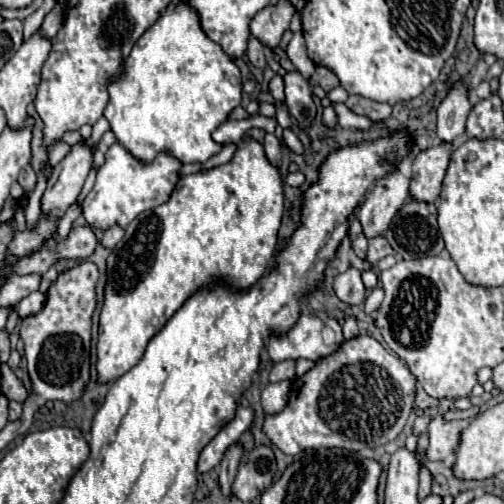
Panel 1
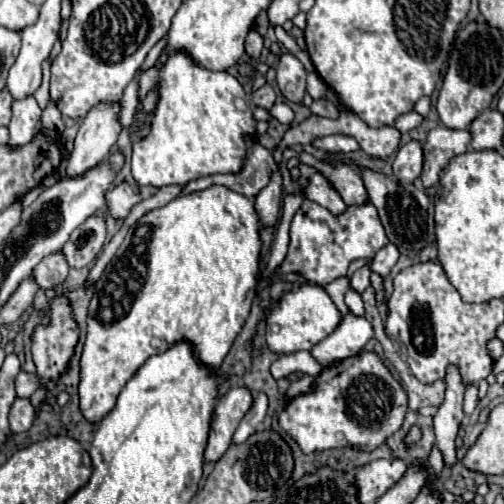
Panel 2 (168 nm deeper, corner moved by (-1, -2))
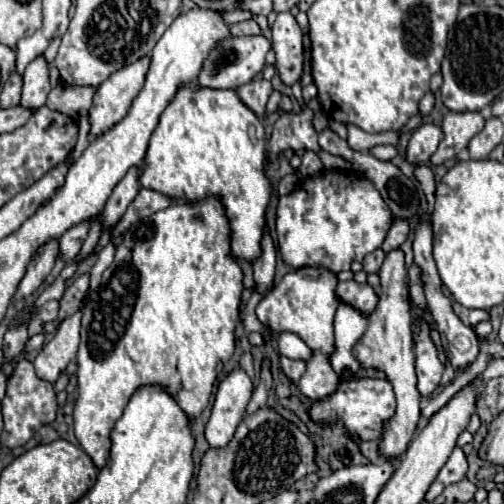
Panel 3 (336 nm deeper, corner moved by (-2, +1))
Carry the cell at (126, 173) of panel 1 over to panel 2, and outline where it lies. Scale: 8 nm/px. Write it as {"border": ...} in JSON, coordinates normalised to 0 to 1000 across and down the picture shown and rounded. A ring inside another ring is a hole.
{"border":[[[250,361],[238,369],[222,369],[210,381],[210,413],[226,433],[250,433],[254,421],[262,417],[266,405],[278,397],[290,397],[310,385],[306,369],[282,369],[282,373],[262,373]]]}

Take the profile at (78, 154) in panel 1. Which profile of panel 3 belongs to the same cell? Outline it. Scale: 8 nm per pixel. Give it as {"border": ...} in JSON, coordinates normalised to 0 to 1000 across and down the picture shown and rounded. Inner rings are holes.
{"border":[[[284,113],[236,141],[228,141],[196,177],[188,181],[185,208],[177,216],[177,272],[196,272],[244,232],[252,232],[264,196],[284,173],[288,145],[296,133],[296,113]]]}

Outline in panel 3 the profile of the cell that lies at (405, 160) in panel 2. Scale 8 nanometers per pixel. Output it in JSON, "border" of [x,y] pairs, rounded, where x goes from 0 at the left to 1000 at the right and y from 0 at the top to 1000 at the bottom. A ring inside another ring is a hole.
{"border":[[[855,244],[831,248],[815,264],[815,276],[812,276],[812,288],[808,288],[808,304],[804,304],[808,323],[815,323],[819,331],[851,323],[851,312],[867,300],[875,272],[879,272],[879,264],[867,248],[855,248]]]}

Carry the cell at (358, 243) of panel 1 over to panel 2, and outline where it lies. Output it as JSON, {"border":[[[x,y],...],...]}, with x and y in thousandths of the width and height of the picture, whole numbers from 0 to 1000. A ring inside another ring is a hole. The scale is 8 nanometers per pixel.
{"border":[[[623,341],[623,345],[611,353],[611,369],[607,369],[607,377],[603,377],[603,389],[607,389],[611,397],[623,397],[623,401],[639,405],[643,413],[655,413],[655,421],[663,421],[663,425],[687,417],[687,405],[683,405],[683,397],[675,393],[675,385],[655,369],[655,361],[651,361],[647,353],[643,353],[639,345],[631,345],[631,341]]]}

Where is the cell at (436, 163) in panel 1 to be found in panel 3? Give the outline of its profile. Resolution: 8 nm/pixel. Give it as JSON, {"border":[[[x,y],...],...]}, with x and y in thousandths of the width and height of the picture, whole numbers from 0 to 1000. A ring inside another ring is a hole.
{"border":[[[891,220],[879,232],[875,256],[879,256],[879,280],[871,284],[871,296],[855,312],[855,327],[867,331],[883,323],[887,315],[907,312],[919,296],[927,296],[935,272],[950,264],[962,248],[962,236],[954,224],[899,224]]]}

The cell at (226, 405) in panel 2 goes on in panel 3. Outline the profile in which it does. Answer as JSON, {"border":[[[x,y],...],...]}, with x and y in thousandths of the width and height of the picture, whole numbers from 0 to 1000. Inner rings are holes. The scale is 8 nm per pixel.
{"border":[[[482,732],[458,736],[431,772],[423,815],[407,847],[407,867],[419,887],[442,887],[458,875],[470,843],[486,827],[486,808],[498,792],[498,752]]]}

